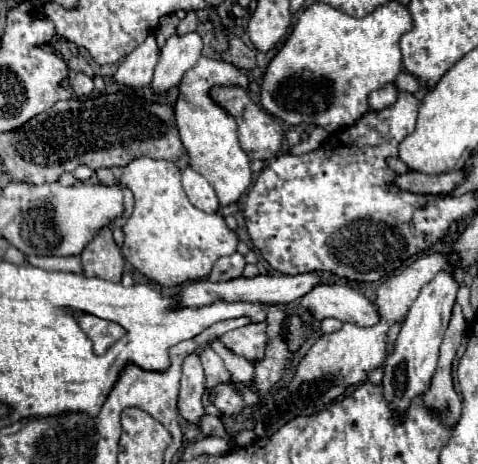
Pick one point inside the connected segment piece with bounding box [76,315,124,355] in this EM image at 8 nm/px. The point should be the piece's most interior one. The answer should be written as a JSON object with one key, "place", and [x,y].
{"place":[103,333]}

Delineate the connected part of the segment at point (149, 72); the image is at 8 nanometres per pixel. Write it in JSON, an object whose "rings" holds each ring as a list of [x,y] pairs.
{"rings":[[[148,35],[142,45],[138,45],[118,67],[114,79],[128,87],[144,87],[152,83],[154,67],[160,57],[160,47],[156,35]]]}

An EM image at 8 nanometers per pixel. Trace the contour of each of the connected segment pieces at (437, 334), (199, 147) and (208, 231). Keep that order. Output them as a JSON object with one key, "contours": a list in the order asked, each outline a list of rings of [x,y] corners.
{"contours":[[[[442,269],[414,299],[404,319],[402,331],[396,339],[394,353],[384,363],[384,379],[382,379],[384,397],[392,403],[392,407],[402,411],[410,405],[410,401],[416,395],[428,389],[438,363],[438,349],[446,333],[446,327],[450,323],[452,307],[456,303],[456,293],[458,293],[458,281],[454,277],[454,269]]],[[[202,57],[196,67],[192,67],[180,81],[180,95],[176,99],[174,111],[176,111],[176,125],[180,131],[180,139],[190,155],[190,167],[204,175],[206,181],[214,187],[220,205],[232,205],[240,199],[240,195],[250,187],[252,183],[252,171],[250,171],[250,159],[242,151],[236,135],[236,121],[210,97],[208,91],[214,85],[238,85],[248,87],[250,79],[244,71],[236,69],[230,63],[224,61],[212,61]]],[[[136,157],[132,159],[120,177],[122,187],[130,187],[134,193],[134,211],[130,219],[126,221],[124,229],[124,245],[122,245],[122,255],[126,257],[128,263],[132,263],[142,275],[148,279],[160,283],[162,287],[178,287],[186,281],[196,281],[200,277],[206,277],[216,263],[218,257],[232,255],[238,245],[238,237],[234,231],[230,231],[220,215],[208,215],[200,209],[194,209],[194,205],[188,201],[184,189],[182,189],[182,171],[174,161],[158,161],[152,157]]]]}

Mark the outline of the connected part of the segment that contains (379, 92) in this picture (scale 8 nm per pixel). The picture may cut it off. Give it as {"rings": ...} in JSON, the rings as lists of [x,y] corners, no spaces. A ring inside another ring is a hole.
{"rings":[[[390,83],[390,85],[384,85],[382,89],[376,89],[374,93],[370,93],[368,103],[372,109],[384,109],[396,101],[396,95],[398,95],[398,89],[394,87],[394,83]]]}

